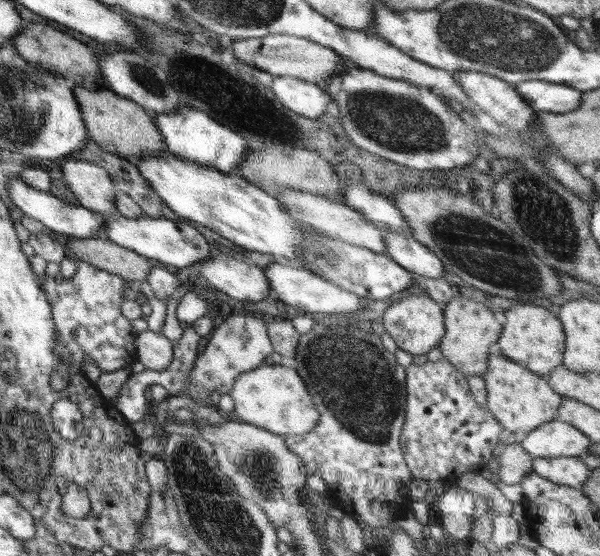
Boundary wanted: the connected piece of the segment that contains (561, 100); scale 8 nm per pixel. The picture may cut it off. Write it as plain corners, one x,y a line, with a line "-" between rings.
537,79
517,83
514,88
533,110
569,113
579,107
582,91
567,84

